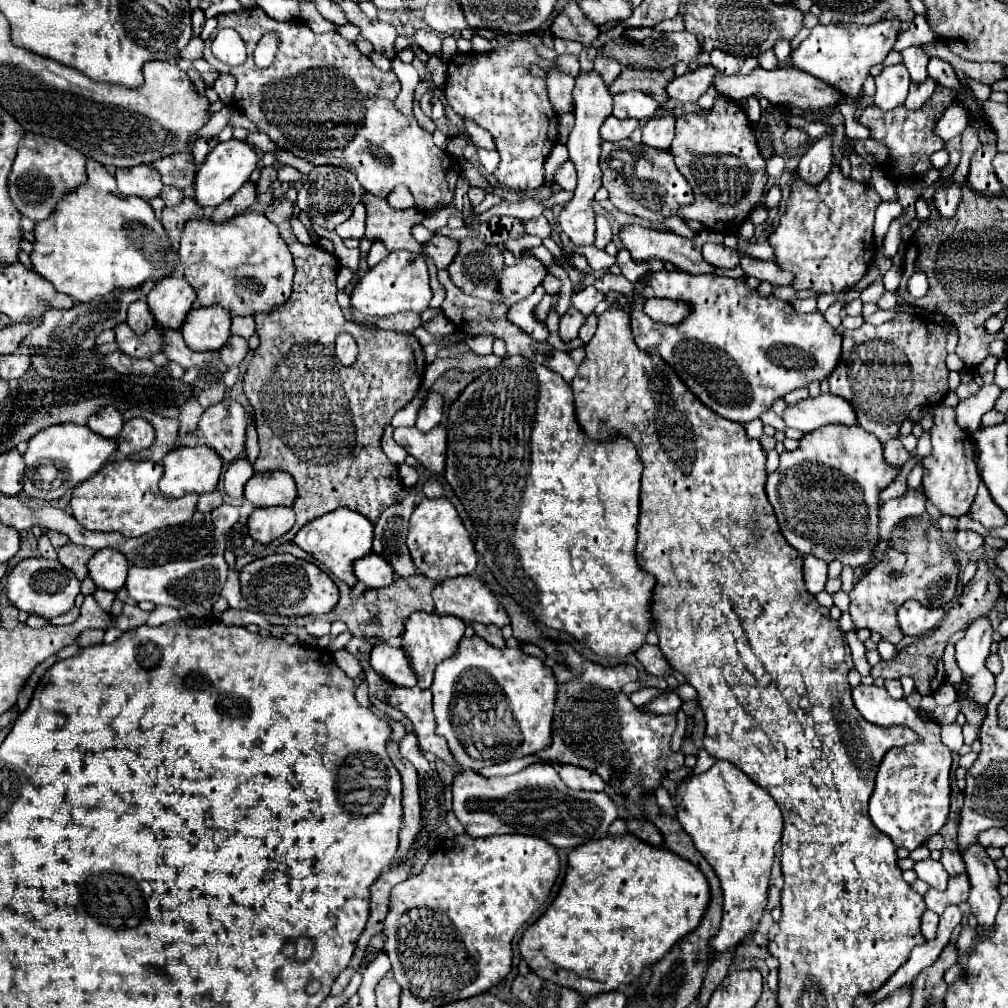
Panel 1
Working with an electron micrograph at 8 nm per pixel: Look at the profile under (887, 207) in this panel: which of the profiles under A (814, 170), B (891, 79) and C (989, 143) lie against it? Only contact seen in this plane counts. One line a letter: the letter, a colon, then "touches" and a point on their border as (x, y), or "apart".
A: apart
B: apart
C: apart

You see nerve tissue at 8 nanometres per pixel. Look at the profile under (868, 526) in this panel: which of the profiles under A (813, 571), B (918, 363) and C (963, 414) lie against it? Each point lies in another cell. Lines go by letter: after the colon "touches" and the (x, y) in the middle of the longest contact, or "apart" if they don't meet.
A: touches (816, 557)
B: touches (870, 433)
C: apart

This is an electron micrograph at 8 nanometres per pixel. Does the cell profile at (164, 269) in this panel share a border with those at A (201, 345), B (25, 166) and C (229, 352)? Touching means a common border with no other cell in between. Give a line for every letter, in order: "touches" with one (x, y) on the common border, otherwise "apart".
A: apart
B: touches (69, 192)
C: apart

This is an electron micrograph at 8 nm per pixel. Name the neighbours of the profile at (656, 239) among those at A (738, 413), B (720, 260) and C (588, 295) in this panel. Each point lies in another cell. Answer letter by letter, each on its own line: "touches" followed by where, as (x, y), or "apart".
A: touches (694, 274)
B: touches (703, 256)
C: apart

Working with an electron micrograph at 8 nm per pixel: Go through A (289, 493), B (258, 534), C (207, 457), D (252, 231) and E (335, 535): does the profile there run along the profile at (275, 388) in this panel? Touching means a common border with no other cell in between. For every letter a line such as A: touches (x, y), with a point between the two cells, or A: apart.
A: touches (289, 475)
B: touches (294, 516)
C: apart
D: touches (292, 262)
E: touches (336, 509)

